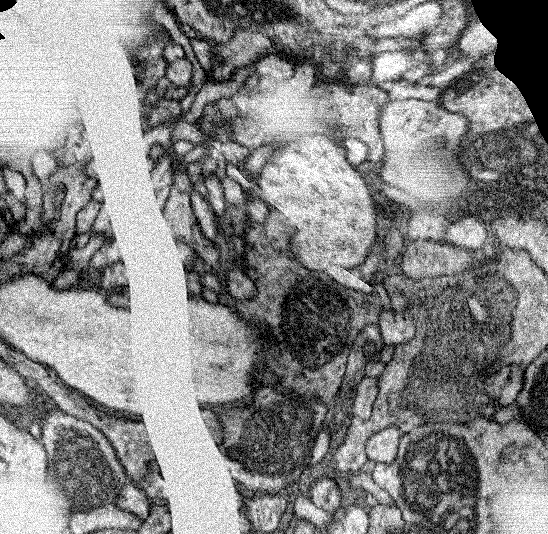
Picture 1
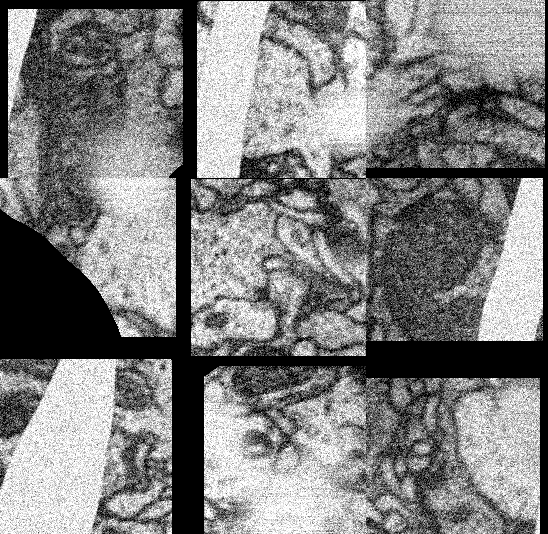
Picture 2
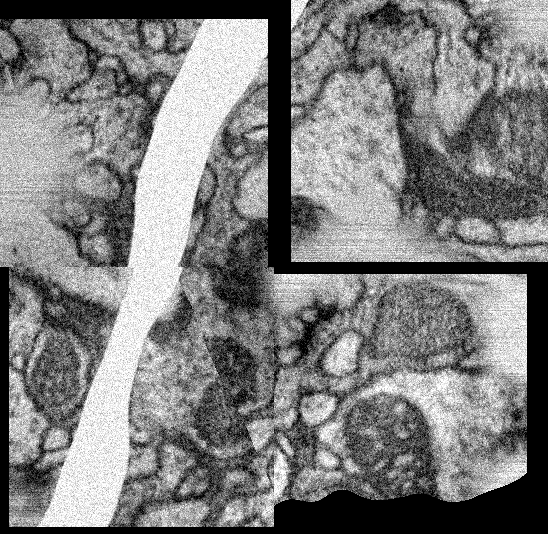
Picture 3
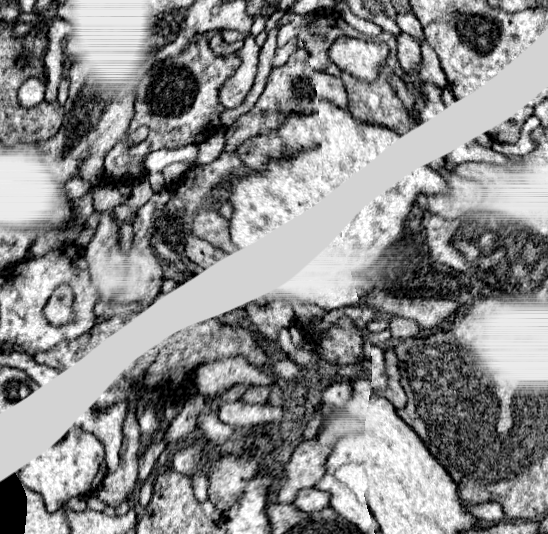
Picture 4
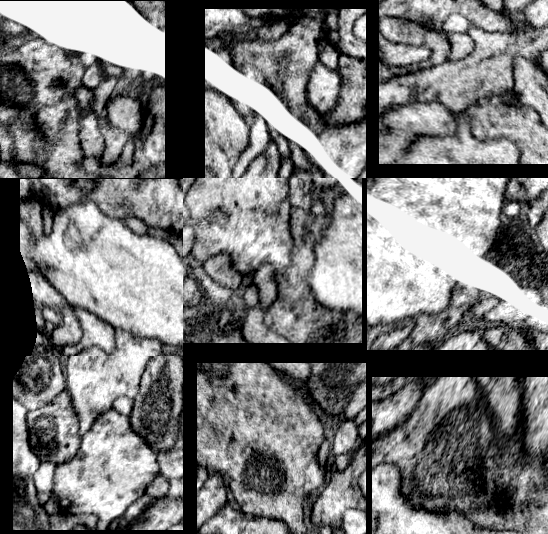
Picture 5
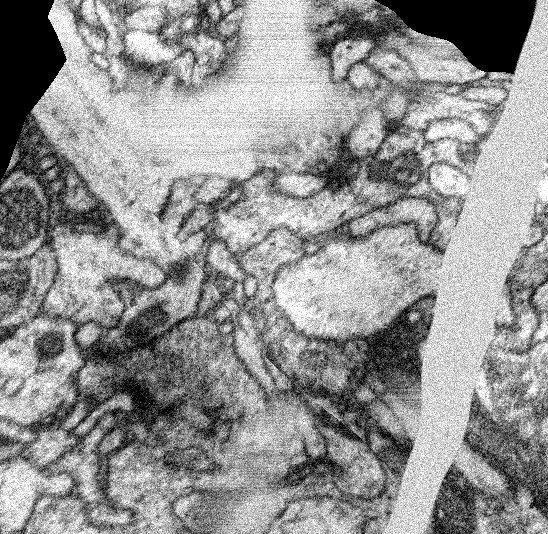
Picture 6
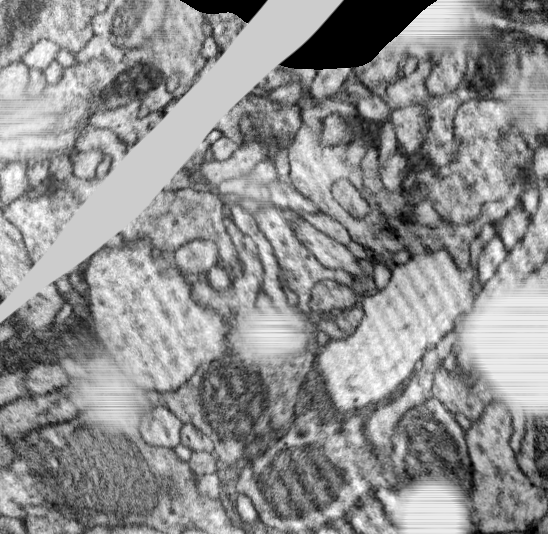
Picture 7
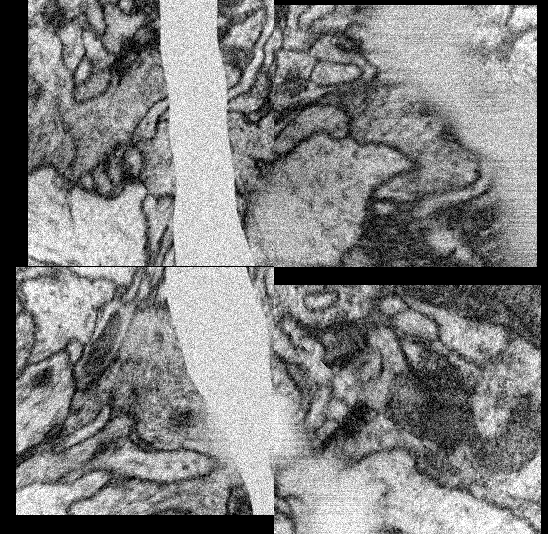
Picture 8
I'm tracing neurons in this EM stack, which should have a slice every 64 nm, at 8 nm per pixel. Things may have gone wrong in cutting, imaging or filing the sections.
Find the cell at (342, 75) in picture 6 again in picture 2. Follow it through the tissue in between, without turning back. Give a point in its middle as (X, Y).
(160, 451)

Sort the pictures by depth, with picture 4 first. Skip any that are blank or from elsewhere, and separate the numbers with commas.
4, 2, 6, 8, 5, 3, 7, 1

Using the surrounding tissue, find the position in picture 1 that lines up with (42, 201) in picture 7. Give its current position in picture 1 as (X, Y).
(332, 94)

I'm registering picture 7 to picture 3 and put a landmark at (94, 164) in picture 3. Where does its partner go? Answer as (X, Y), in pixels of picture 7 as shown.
(329, 285)

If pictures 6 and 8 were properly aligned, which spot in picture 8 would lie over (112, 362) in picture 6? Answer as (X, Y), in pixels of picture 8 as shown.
(98, 369)

